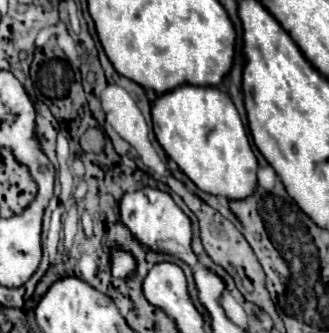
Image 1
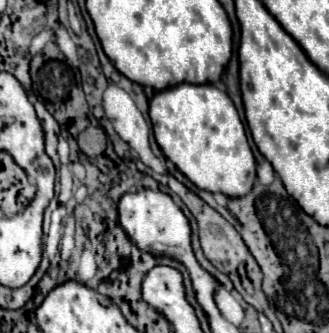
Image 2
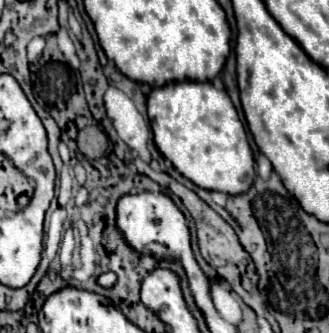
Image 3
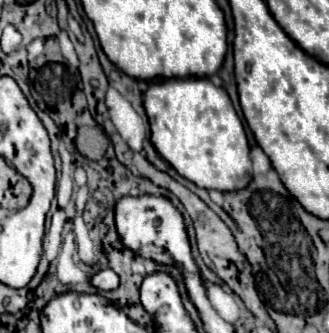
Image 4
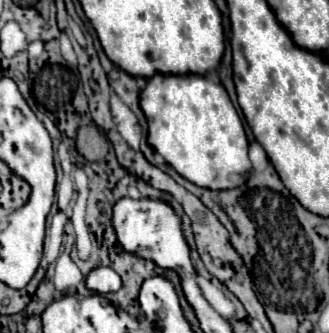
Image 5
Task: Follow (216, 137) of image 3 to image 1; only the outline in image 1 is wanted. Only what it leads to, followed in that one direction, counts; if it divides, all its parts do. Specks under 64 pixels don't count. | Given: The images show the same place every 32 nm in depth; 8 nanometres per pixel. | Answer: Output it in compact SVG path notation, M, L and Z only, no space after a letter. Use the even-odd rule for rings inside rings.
M178 86L152 104L154 134L166 154L202 190L228 200L244 200L256 188L258 160L230 96L210 86Z

